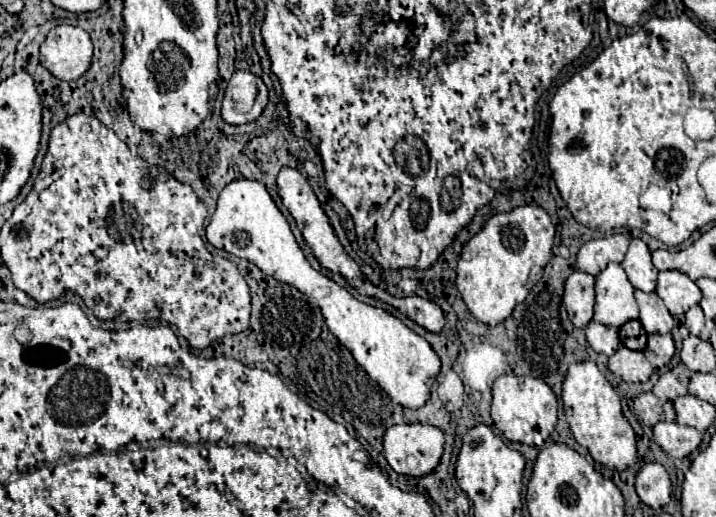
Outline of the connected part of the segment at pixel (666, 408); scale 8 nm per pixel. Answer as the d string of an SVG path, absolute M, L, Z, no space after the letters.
M642 392L640 396L636 396L634 414L646 426L654 426L656 422L662 422L662 420L672 422L674 416L676 416L672 402L670 400L660 400L652 392Z

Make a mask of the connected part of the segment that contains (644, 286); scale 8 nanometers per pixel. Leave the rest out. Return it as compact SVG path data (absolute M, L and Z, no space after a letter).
M632 238L630 248L622 260L622 268L630 284L642 292L654 292L658 270L650 260L650 250L642 238Z

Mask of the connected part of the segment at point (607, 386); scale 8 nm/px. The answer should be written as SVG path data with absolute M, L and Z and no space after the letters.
M592 360L576 362L568 368L562 386L562 402L566 422L576 442L586 444L596 462L616 470L624 470L636 462L636 438L632 426L622 416L620 396Z

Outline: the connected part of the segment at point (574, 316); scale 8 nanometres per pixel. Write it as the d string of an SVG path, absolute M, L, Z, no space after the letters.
M582 270L572 272L566 280L562 302L574 326L584 328L594 314L594 276Z

